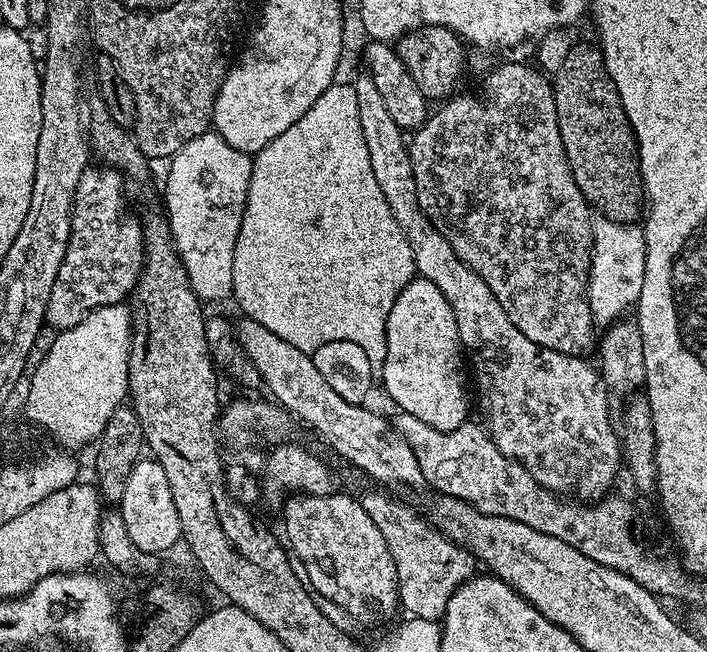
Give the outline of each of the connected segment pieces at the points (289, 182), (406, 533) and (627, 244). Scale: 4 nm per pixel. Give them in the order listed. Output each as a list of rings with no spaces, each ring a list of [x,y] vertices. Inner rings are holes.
[[[333,82],[322,94],[318,94],[318,102],[290,126],[274,142],[270,142],[261,152],[252,156],[252,173],[246,194],[246,206],[242,214],[242,226],[238,230],[238,242],[234,246],[234,278],[232,279],[232,296],[240,303],[243,315],[266,326],[278,338],[290,342],[290,346],[298,346],[298,350],[313,353],[326,342],[354,342],[366,350],[366,358],[370,358],[373,373],[380,373],[386,358],[386,320],[390,318],[390,310],[398,294],[417,275],[414,254],[410,250],[410,242],[406,242],[406,234],[402,234],[402,226],[390,214],[390,206],[386,206],[386,198],[382,194],[382,186],[378,186],[374,178],[374,166],[370,166],[370,154],[366,151],[366,138],[362,138],[362,122],[358,122],[358,94],[351,83]]]
[[[368,492],[362,496],[362,503],[366,514],[374,518],[374,526],[382,532],[386,546],[396,563],[396,577],[400,583],[400,608],[409,617],[439,621],[443,617],[448,599],[458,590],[466,580],[474,575],[474,560],[467,551],[458,550],[457,545],[445,538],[431,523],[424,524],[420,516],[415,516],[404,504],[383,496],[380,492]],[[412,548],[416,553],[412,556]],[[428,551],[434,559],[440,560],[443,556],[452,556],[448,564],[428,564],[422,553]]]
[[[597,219],[592,226],[593,248],[592,259],[589,266],[587,300],[592,311],[595,323],[607,326],[623,317],[624,312],[631,309],[642,294],[642,282],[646,278],[646,242],[644,233],[639,227],[632,224],[619,224],[613,220]]]

